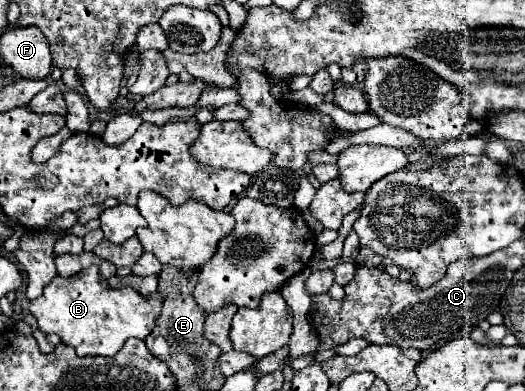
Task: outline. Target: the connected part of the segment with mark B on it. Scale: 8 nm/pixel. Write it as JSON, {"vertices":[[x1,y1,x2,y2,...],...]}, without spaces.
{"vertices":[[90,266,70,278,56,276,44,294,30,302,30,314,38,320,44,334,60,336,62,344,72,346,78,356,114,356,128,338,146,338,160,314,160,296,146,300,132,288,110,288,100,276,98,266]]}

